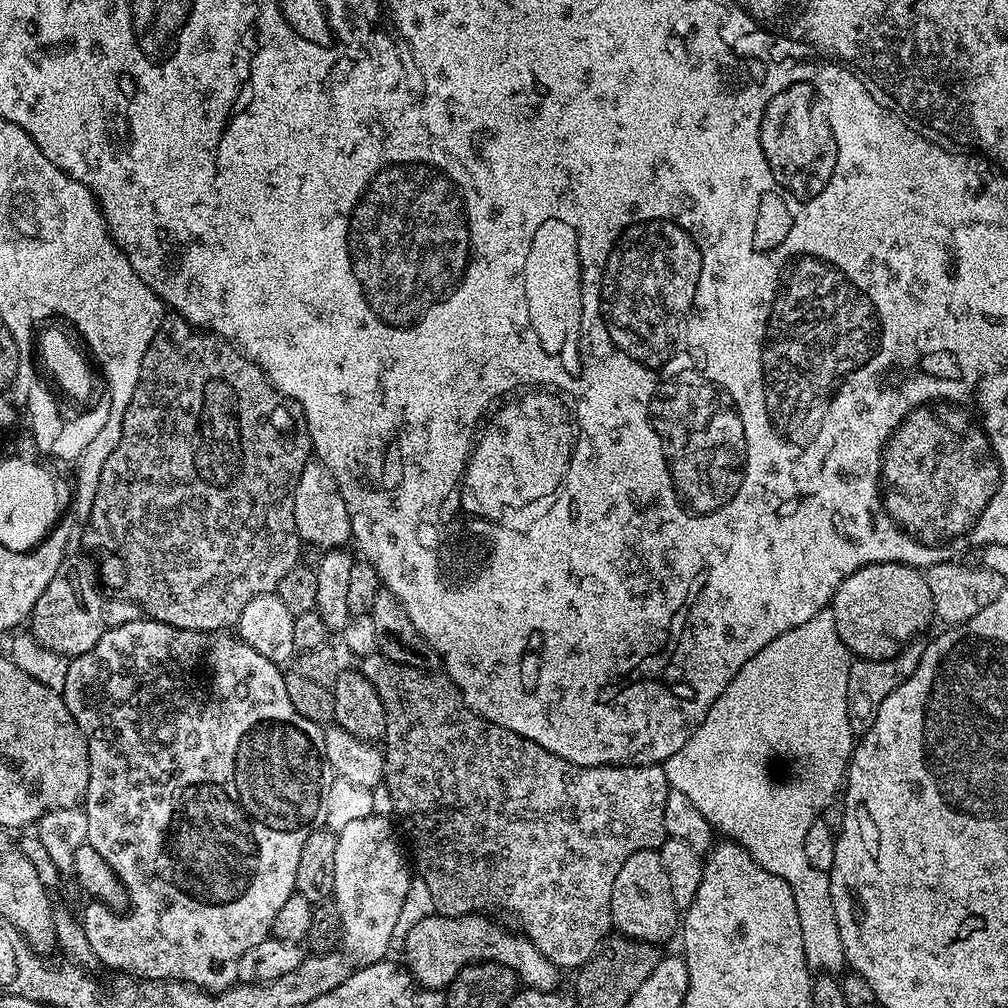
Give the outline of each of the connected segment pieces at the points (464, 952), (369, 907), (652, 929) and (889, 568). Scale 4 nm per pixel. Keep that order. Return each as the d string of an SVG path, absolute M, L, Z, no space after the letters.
M433 914L419 921L404 939L404 960L407 971L421 989L444 990L460 970L472 963L501 963L519 976L521 985L551 992L559 989L561 969L528 941L527 936L515 931L504 932L500 924L487 920L487 915L441 916Z
M374 815L346 822L336 837L332 896L344 927L343 951L360 966L385 959L396 940L394 926L414 877L405 845L402 840L400 845L399 839L397 825L389 817Z
M656 850L630 854L630 858L622 862L622 870L618 870L618 878L614 878L614 894L610 898L610 906L612 922L619 935L657 946L663 945L663 940L670 939L675 932L677 935L682 924L682 916L674 902L674 894L670 894L670 881L666 879L666 870L662 870L662 858Z
M894 562L871 564L854 570L854 574L850 574L837 586L836 593L832 595L830 611L838 638L842 638L842 642L853 657L862 660L892 659L898 651L896 640L911 642L917 639L921 635L920 631L934 620L930 586L926 586L924 572L909 564Z

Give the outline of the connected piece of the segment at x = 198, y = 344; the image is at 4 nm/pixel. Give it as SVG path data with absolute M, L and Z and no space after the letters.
M158 334L152 339L142 358L138 386L121 422L120 441L102 466L93 509L83 529L82 544L85 549L92 548L88 550L98 565L99 583L119 599L134 602L147 619L157 620L185 632L216 634L236 625L250 598L275 592L278 582L282 582L282 578L286 578L286 574L290 574L290 570L301 563L302 541L294 526L294 494L298 478L305 464L309 463L313 451L312 437L308 434L308 425L304 422L304 412L300 405L295 400L289 400L283 392L276 391L261 368L235 344L211 334L164 335Z

